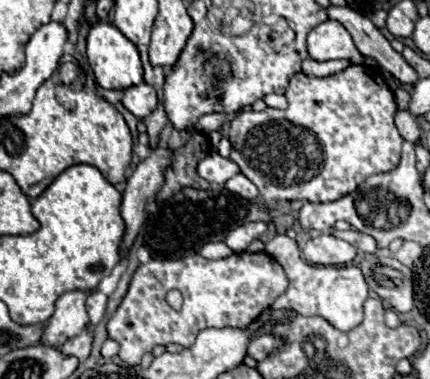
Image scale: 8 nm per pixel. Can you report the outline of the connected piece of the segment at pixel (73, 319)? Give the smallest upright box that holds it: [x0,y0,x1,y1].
[42,291,90,345]

